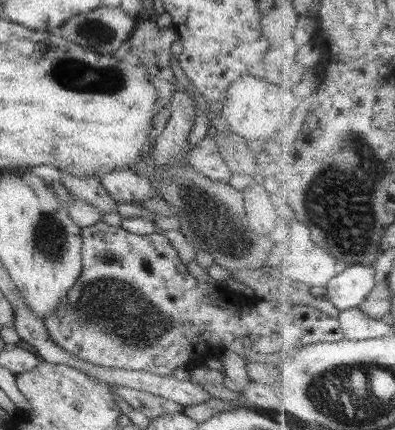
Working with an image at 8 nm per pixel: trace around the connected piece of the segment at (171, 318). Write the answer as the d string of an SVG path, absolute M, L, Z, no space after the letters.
M98 222L94 226L81 228L82 246L82 272L68 290L65 299L55 308L55 311L46 316L43 320L44 327L50 338L59 344L69 354L76 355L78 359L85 362L97 364L101 367L123 368L137 371L152 372L153 375L172 375L177 366L192 369L194 366L204 366L204 362L212 356L218 357L223 350L232 351L243 356L248 362L273 363L279 360L282 355L292 354L304 345L323 343L330 341L339 341L346 339L346 332L341 326L341 320L332 318L327 313L322 312L318 308L311 306L302 296L290 292L281 292L277 294L269 294L263 292L257 298L246 296L242 292L234 291L225 287L224 290L214 287L214 285L202 281L198 281L187 269L187 265L182 263L178 256L178 252L173 248L171 242L164 233L152 234L134 234L128 232L122 227L108 226L104 222Z

